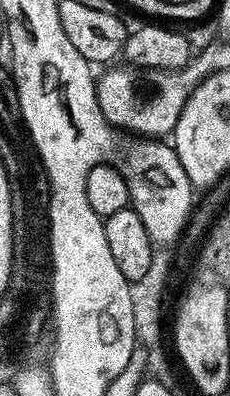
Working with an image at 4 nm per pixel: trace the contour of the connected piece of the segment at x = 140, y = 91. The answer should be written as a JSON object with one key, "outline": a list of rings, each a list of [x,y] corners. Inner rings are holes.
{"outline":[[[197,64],[181,66],[178,70],[144,70],[140,66],[121,65],[115,65],[110,68],[115,68],[115,70],[110,70],[103,78],[101,75],[97,79],[98,103],[111,126],[120,130],[126,128],[128,131],[134,132],[133,135],[142,138],[162,138],[169,135],[173,131],[180,112],[184,112],[184,104],[192,96],[196,87],[206,79],[208,73],[207,67],[197,66]]]}

